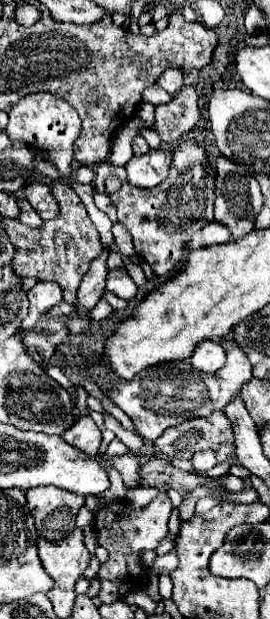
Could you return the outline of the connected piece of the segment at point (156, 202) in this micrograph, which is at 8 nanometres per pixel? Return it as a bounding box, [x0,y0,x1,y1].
[95,140,215,276]

